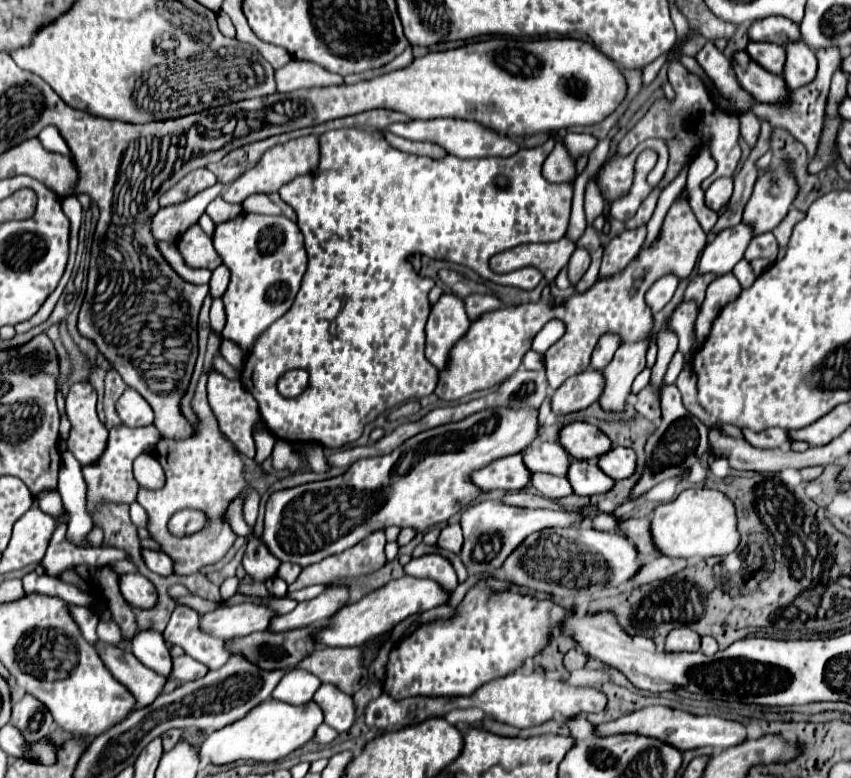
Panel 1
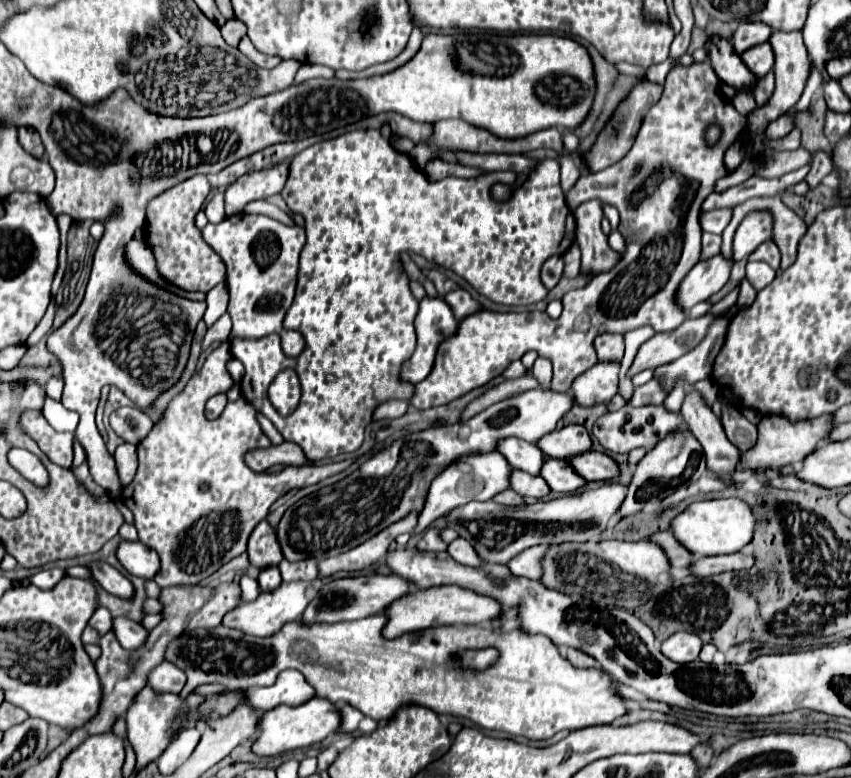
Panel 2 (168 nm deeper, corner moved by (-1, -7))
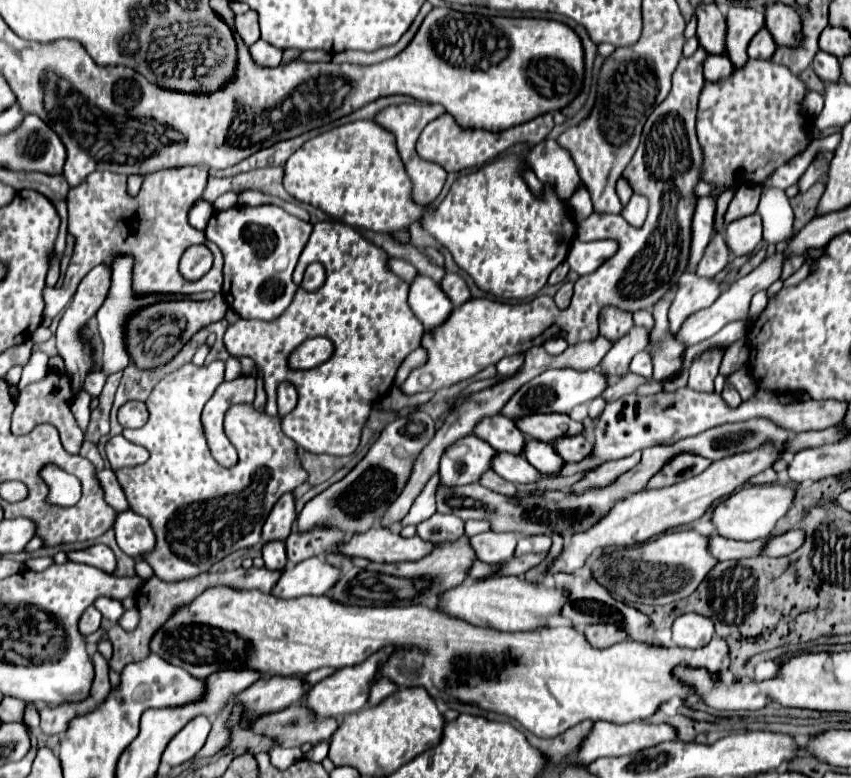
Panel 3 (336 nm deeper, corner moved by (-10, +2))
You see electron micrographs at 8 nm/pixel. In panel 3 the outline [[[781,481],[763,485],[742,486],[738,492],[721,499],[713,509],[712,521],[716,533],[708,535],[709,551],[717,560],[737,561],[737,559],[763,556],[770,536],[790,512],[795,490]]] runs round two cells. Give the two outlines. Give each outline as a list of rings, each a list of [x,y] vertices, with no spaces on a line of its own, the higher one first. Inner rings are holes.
[[[781,481],[763,485],[742,486],[738,492],[721,499],[713,509],[712,521],[716,527],[716,533],[730,540],[749,542],[759,538],[772,536],[775,530],[783,522],[784,516],[790,512],[795,496],[795,490]]]
[[[718,533],[708,535],[709,551],[717,560],[737,561],[737,559],[763,556],[770,537],[744,542],[724,538]]]

